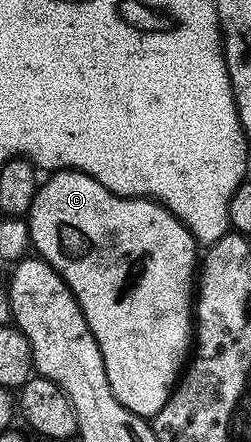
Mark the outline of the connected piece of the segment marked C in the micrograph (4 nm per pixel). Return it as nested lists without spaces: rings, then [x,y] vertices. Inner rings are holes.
[[[56,170],[49,175],[50,178],[39,185],[36,196],[32,200],[32,208],[28,215],[30,223],[30,244],[33,253],[43,258],[50,267],[56,271],[68,284],[68,288],[74,294],[75,300],[80,304],[84,312],[84,320],[88,320],[88,328],[92,336],[96,336],[96,344],[104,356],[104,368],[108,372],[108,384],[132,413],[139,414],[141,418],[153,419],[154,415],[164,408],[164,404],[170,398],[170,392],[174,389],[188,358],[188,351],[192,346],[192,299],[196,294],[196,267],[200,262],[200,246],[195,242],[192,232],[180,219],[166,206],[161,206],[157,200],[149,198],[122,198],[119,194],[113,194],[108,188],[104,188],[92,176],[80,173],[79,170]]]

